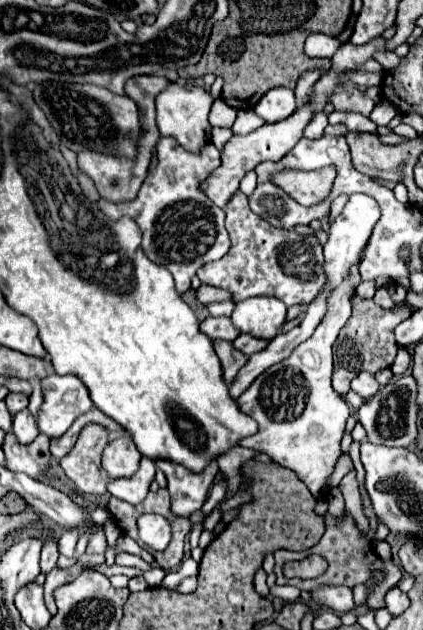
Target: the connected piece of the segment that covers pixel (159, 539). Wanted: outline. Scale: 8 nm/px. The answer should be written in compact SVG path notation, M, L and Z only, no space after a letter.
M146 513L137 520L139 538L155 551L163 551L171 541L171 525L165 517Z

